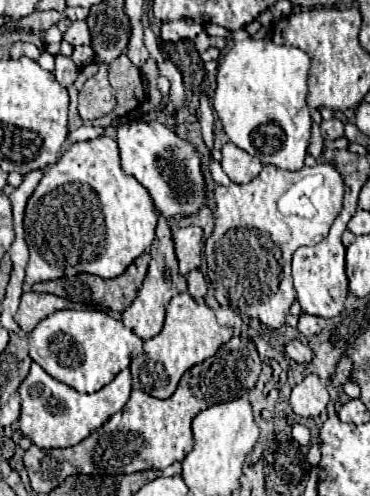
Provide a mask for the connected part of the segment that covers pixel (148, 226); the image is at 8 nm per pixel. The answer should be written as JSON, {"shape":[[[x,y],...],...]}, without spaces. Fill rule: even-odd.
{"shape":[[[99,136],[95,140],[75,142],[63,152],[63,156],[55,164],[45,170],[39,186],[27,202],[25,240],[31,256],[27,264],[25,282],[35,284],[63,276],[75,276],[81,272],[89,272],[101,278],[117,278],[135,258],[149,250],[155,238],[157,218],[159,214],[155,210],[155,204],[151,202],[151,196],[147,194],[143,184],[123,174],[119,162],[119,148],[113,138]]]}

